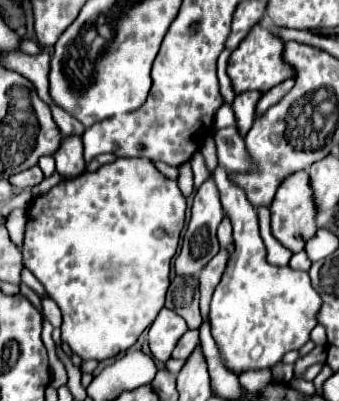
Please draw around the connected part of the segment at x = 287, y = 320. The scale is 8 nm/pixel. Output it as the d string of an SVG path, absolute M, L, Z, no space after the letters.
M218 166L214 170L214 182L220 190L222 208L232 220L236 248L210 302L212 336L234 374L272 368L286 352L298 350L310 340L310 332L318 324L316 314L322 300L312 288L308 272L268 264L266 248L258 232L258 214L246 194L230 182L226 168Z

